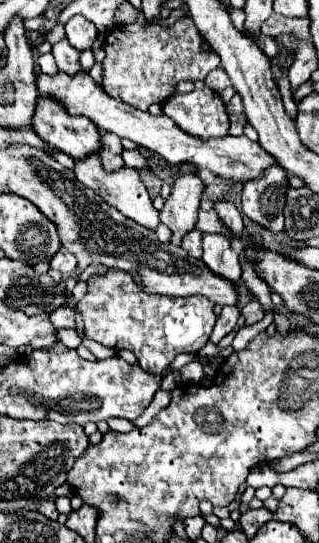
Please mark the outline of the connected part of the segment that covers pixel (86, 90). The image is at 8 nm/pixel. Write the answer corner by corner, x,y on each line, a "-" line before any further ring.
57,72
55,76
39,74
37,88
39,88
39,94
47,94
47,96
61,100
69,114
87,116
89,120
93,120
99,126
99,130
113,132
119,138
129,138
135,144
139,144
141,148
157,152
169,164
189,162
189,164
195,164
199,170
209,170
211,174
215,174
219,178
235,180
235,182
243,182
243,184
253,178
263,176
263,172
275,164
275,158
269,152
265,152
257,142
251,142
247,136
225,136
225,138
199,140
199,138
183,132
165,114
153,116
153,114
137,110
121,100
115,100
115,98
107,96
103,92
103,88
99,88
87,72
81,72
79,76
67,76
65,72

